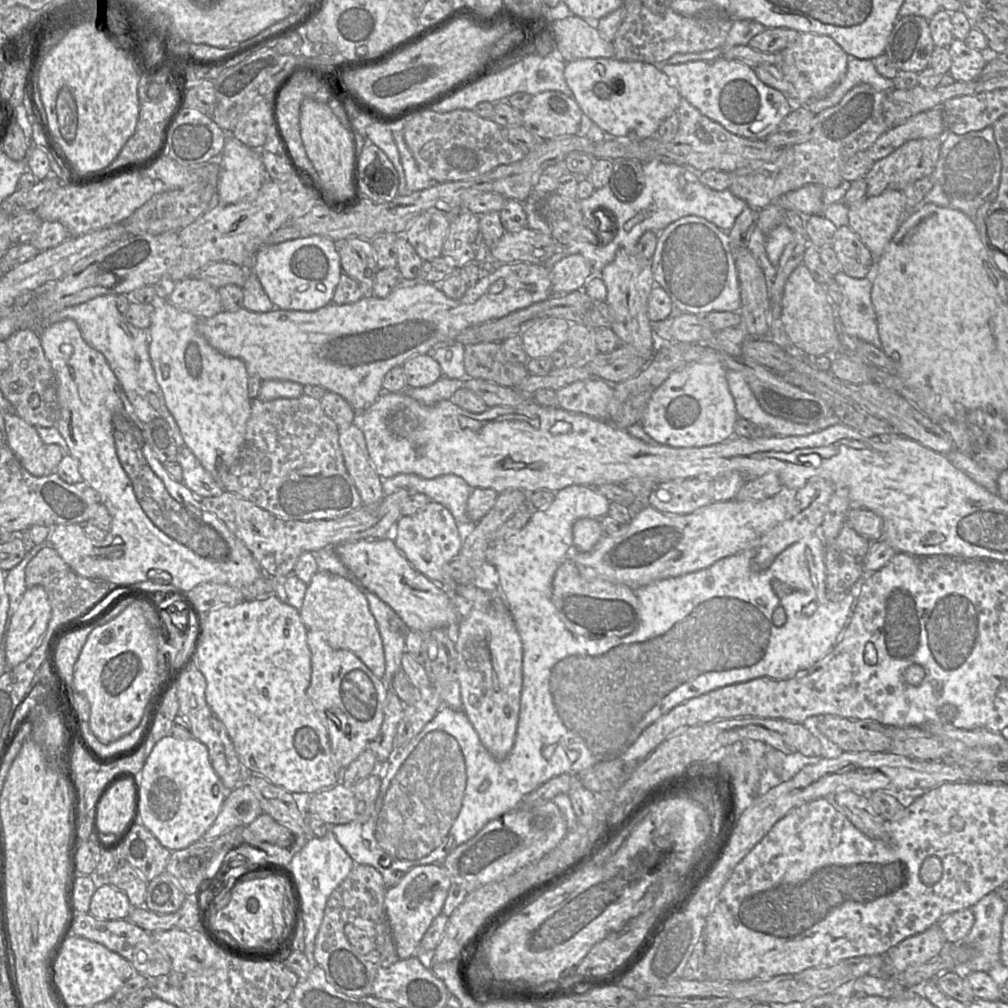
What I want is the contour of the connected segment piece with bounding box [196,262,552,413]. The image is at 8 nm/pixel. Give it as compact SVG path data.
M525 262L504 264L499 267L495 272L480 278L474 286L468 287L465 294L459 299L448 298L440 289L440 284L419 283L414 286L401 286L395 289L385 298L377 298L372 294L366 294L355 303L337 305L331 302L328 305L315 311L288 311L281 310L276 306L274 306L273 310L265 313L251 312L246 310L244 307L241 307L239 310L236 311L222 310L220 313L216 314L211 318L199 319L196 325L196 330L216 351L228 357L241 359L246 365L249 376L258 377L262 381L282 380L296 382L301 384L302 386L320 386L323 387L326 392L331 391L340 395L351 405L351 407L357 413L362 413L377 400L382 392L384 392L382 389L383 378L386 373L393 367L402 366L407 359L413 356L428 354L435 347L450 345L451 343L453 343L452 341L460 332L471 326L502 318L512 312L526 308L534 303L549 298L552 295L549 271L550 270L546 269L541 264L530 264Z

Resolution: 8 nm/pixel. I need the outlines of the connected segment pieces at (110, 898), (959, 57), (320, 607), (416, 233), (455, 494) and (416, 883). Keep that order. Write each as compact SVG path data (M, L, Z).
M109 883L95 889L89 905L89 913L98 920L126 919L131 911L126 893Z
M954 38L948 49L951 54L951 67L948 74L957 82L972 81L986 65L981 51L970 48L963 40Z
M317 571L307 584L299 614L307 630L320 632L334 649L354 653L376 677L384 676L385 658L377 624L365 595L353 583L335 574Z
M436 208L418 215L405 230L405 238L422 260L441 256L451 218Z
M397 474L382 479L385 496L399 489L407 489L411 493L421 493L445 506L453 515L458 526L460 537L464 540L473 530L473 523L467 514L467 504L472 488L463 478L454 474L442 475L433 479L424 479L415 474Z
M433 863L412 867L395 886L387 888L385 912L399 959L417 956L418 946L425 932L442 912L450 885L448 871L441 863Z

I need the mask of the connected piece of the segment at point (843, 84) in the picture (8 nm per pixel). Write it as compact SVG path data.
M848 55L847 71L842 80L825 97L809 100L801 105L814 114L837 105L844 95L856 85L865 83L871 85L878 91L887 92L894 89L893 79L880 75L872 59L858 59Z

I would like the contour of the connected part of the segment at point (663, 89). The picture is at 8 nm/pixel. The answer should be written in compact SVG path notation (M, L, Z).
M584 58L567 63L564 77L582 113L598 125L608 137L645 139L655 136L663 120L677 112L681 100L680 93L670 84L668 77L657 66L646 62Z

